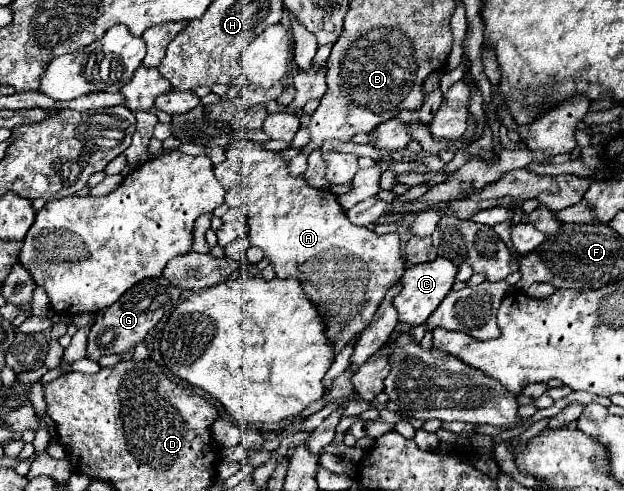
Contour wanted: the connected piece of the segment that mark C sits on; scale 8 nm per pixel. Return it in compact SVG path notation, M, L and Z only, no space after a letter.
M435 258L433 262L425 262L425 264L415 264L411 268L405 270L401 282L403 282L403 290L401 294L395 298L395 308L399 312L399 322L405 322L409 326L419 326L423 324L433 310L443 302L443 298L451 292L455 276L457 276L457 266L447 260L447 258Z

